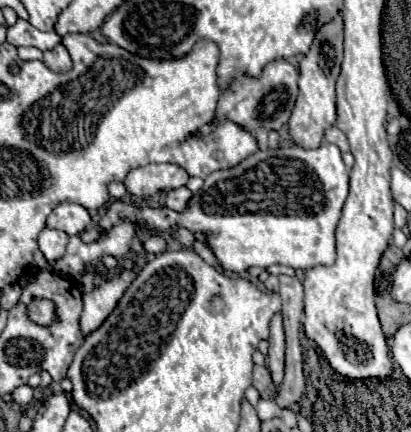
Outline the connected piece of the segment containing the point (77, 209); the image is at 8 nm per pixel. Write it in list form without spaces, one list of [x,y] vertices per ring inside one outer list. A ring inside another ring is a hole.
[[[60,204],[60,208],[52,210],[48,216],[48,228],[64,230],[68,236],[80,234],[90,226],[92,218],[88,210],[80,204]]]

